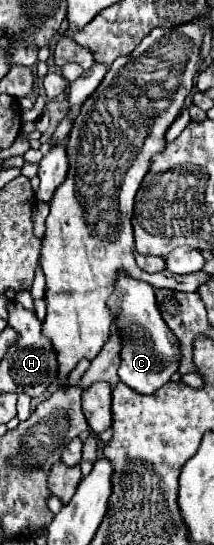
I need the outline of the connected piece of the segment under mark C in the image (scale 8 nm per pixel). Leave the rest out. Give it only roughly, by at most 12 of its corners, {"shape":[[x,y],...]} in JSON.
{"shape":[[119,273],[107,305],[121,381],[155,393],[181,361],[149,283]]}

